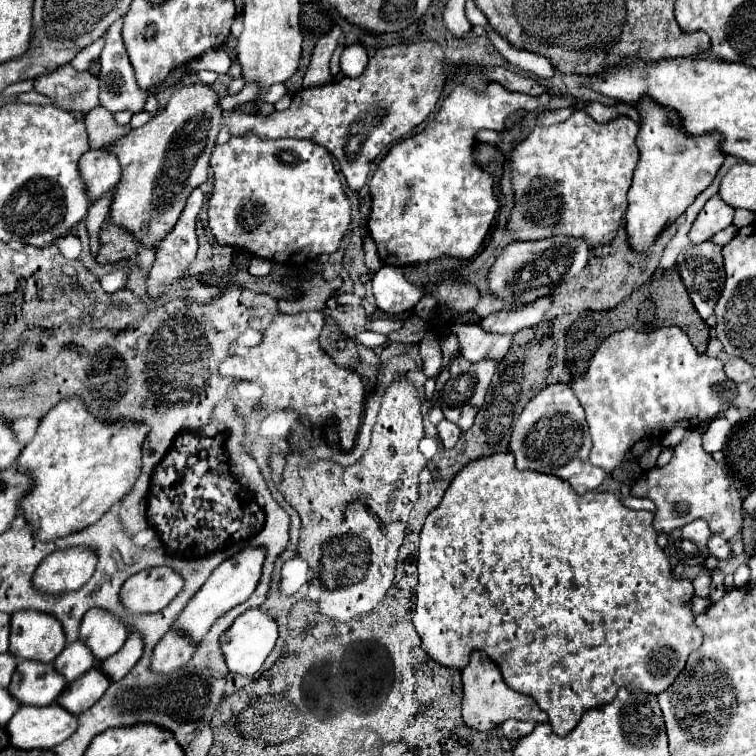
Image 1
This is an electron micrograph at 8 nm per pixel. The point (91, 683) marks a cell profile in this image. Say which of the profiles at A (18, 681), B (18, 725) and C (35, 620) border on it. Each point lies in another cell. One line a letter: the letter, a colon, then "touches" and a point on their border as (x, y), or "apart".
A: touches (61, 692)
B: touches (66, 708)
C: apart

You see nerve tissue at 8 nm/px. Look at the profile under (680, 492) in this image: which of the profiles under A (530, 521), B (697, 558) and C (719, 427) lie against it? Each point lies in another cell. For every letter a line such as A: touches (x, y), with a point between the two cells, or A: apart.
A: touches (652, 524)
B: touches (690, 522)
C: touches (702, 446)

